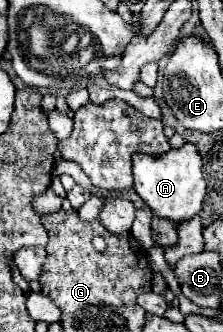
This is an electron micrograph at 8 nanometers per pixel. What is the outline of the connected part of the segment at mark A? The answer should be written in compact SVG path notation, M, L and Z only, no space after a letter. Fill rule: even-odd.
M186 142L182 148L172 148L164 154L132 154L134 162L134 190L160 218L182 222L200 214L206 200L206 180L202 176L202 156L194 144Z

